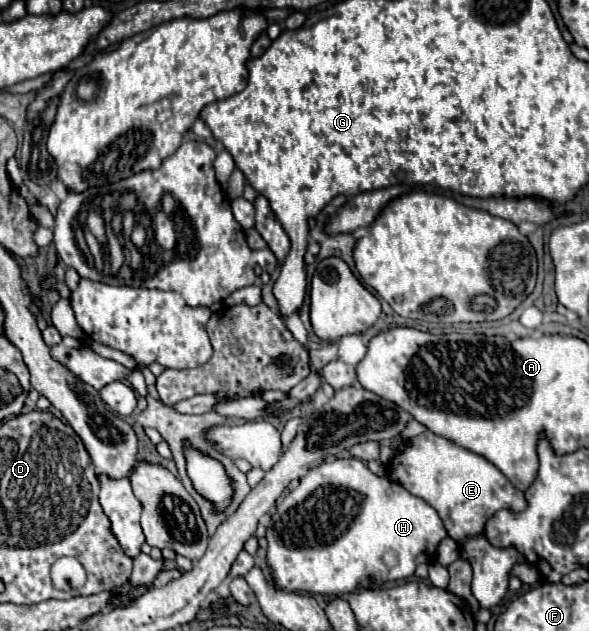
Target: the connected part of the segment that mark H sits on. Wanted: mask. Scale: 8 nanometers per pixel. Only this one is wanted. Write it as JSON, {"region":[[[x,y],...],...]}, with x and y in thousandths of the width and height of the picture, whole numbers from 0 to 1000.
{"region":[[[567,727],[526,743],[509,769],[492,778],[462,816],[462,832],[452,842],[455,892],[462,899],[458,921],[472,933],[537,940],[537,943],[584,943],[601,933],[649,927],[699,914],[713,892],[733,892],[747,857],[757,851],[750,823],[713,788],[703,788],[683,769],[655,753],[635,753],[611,727]]]}

